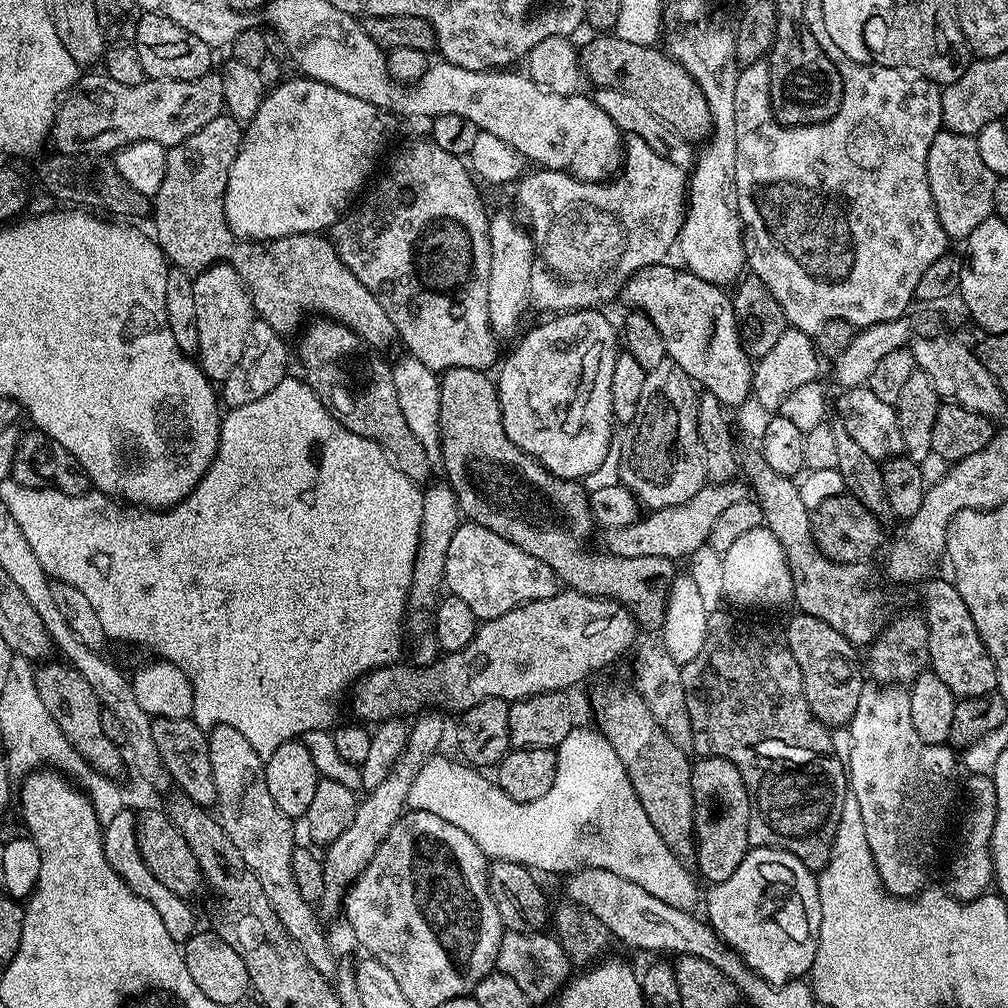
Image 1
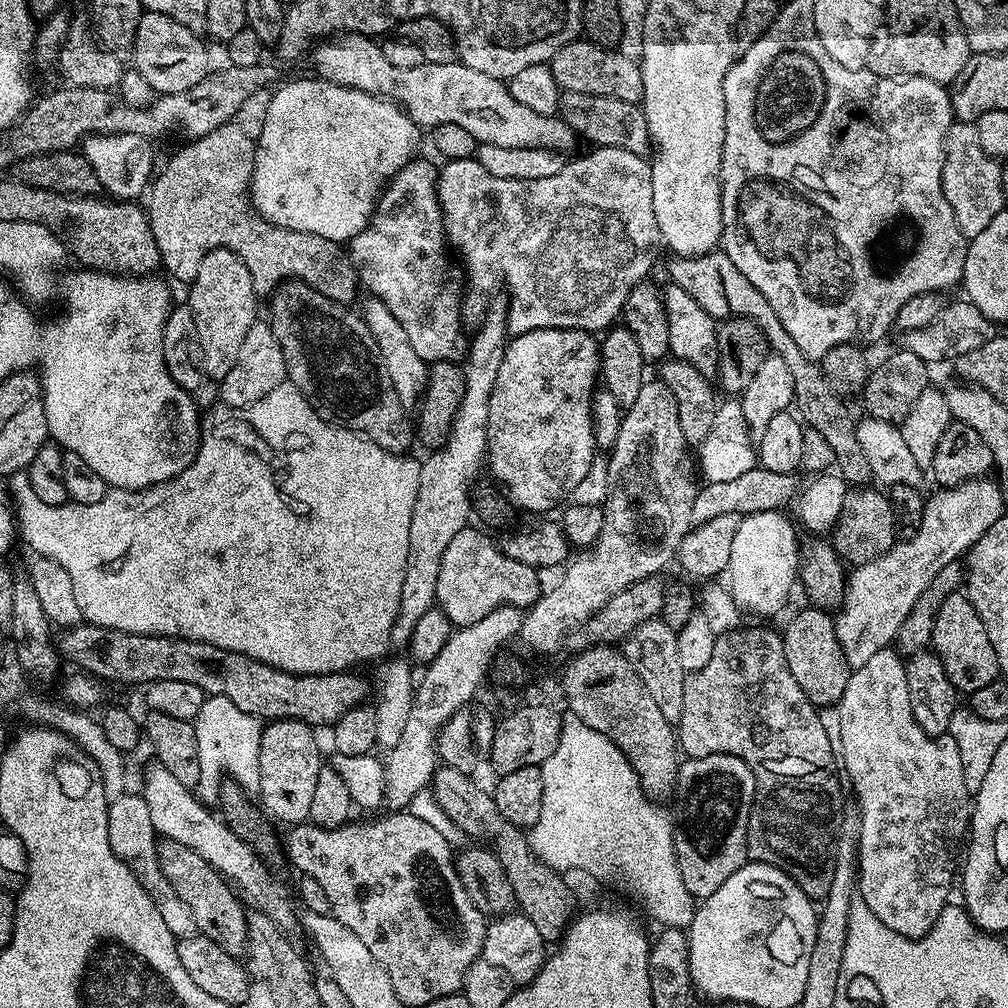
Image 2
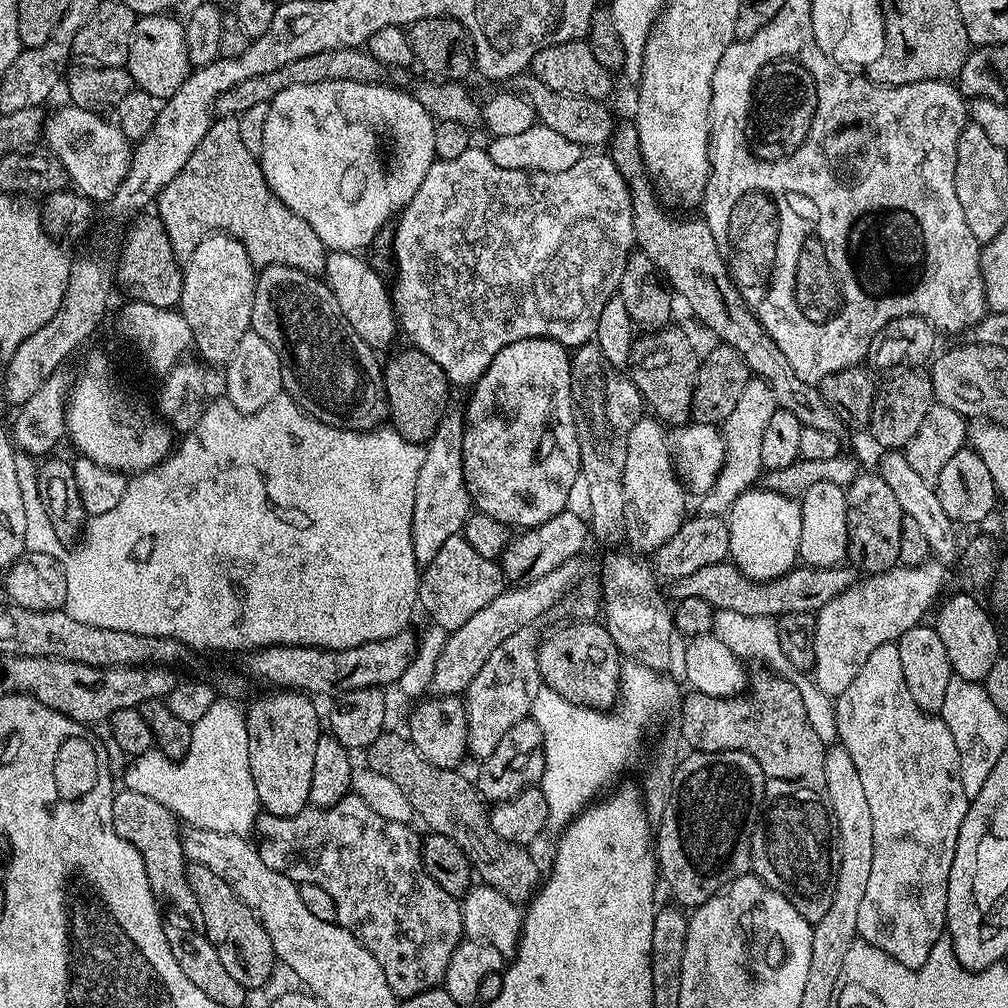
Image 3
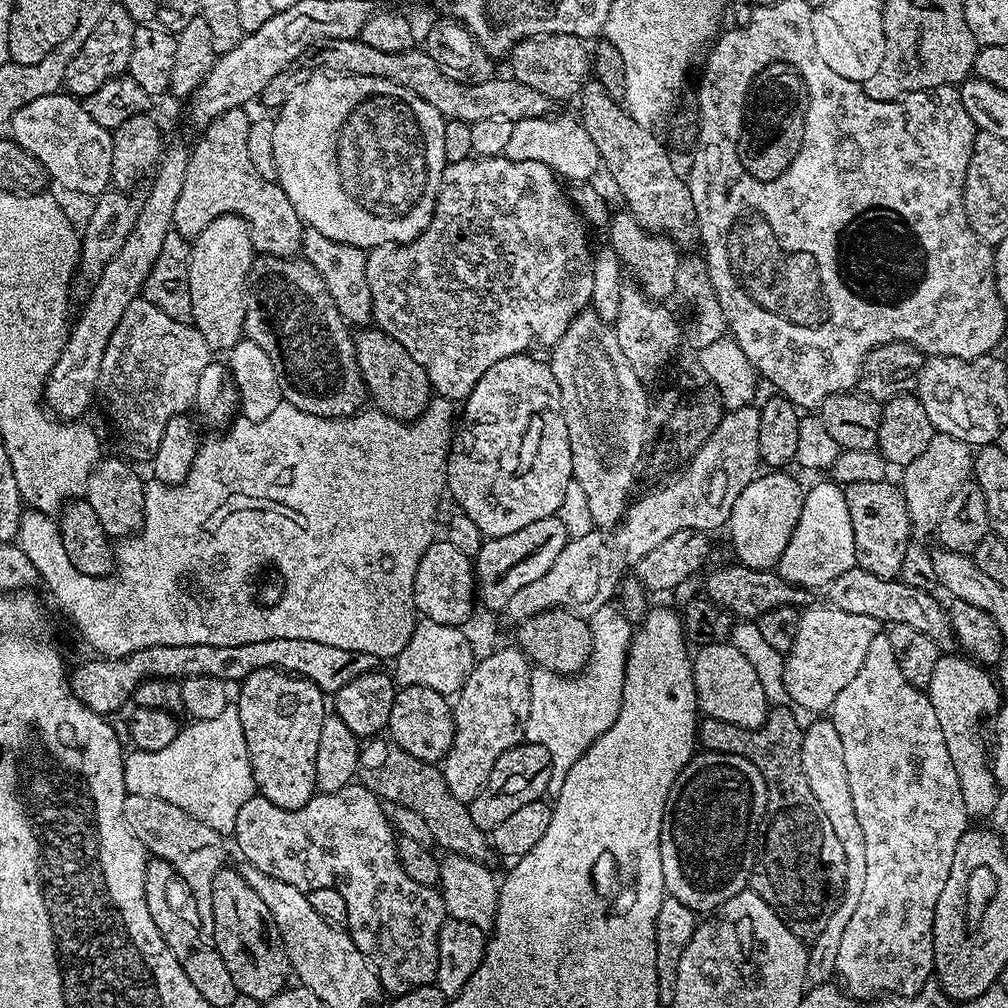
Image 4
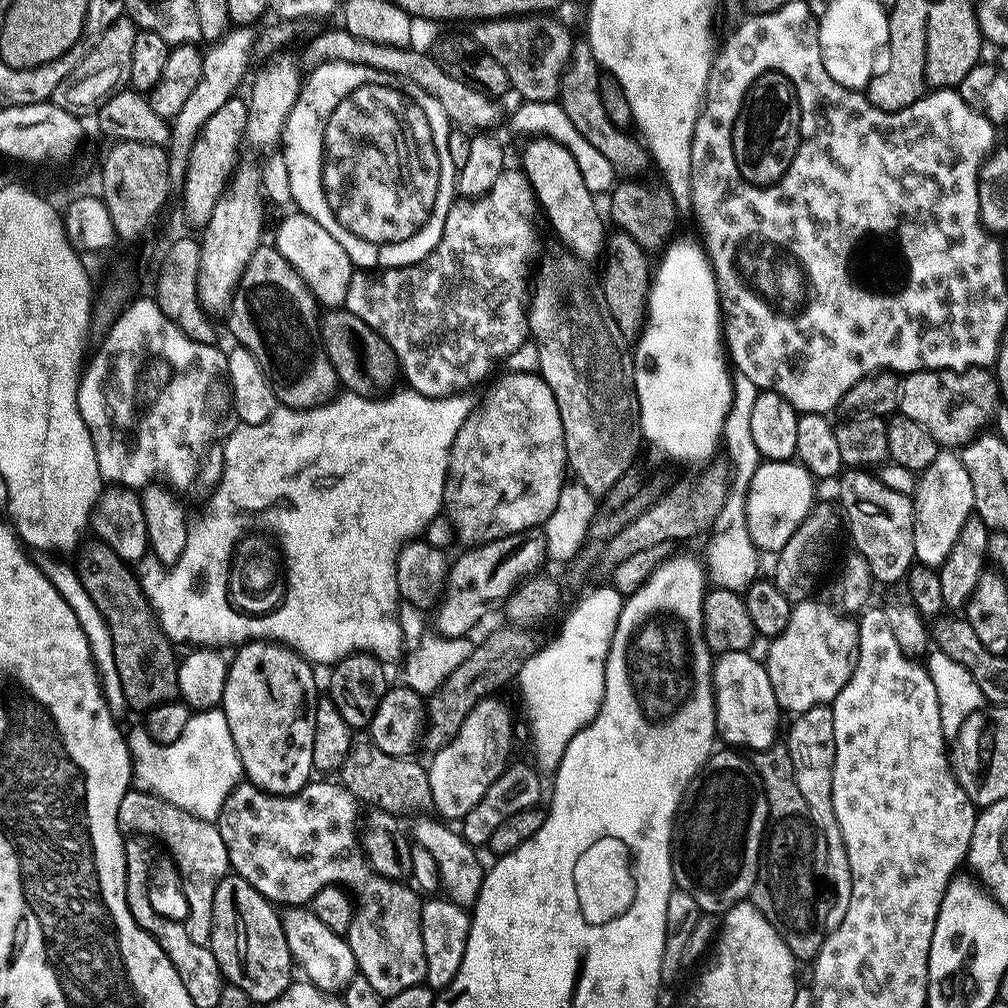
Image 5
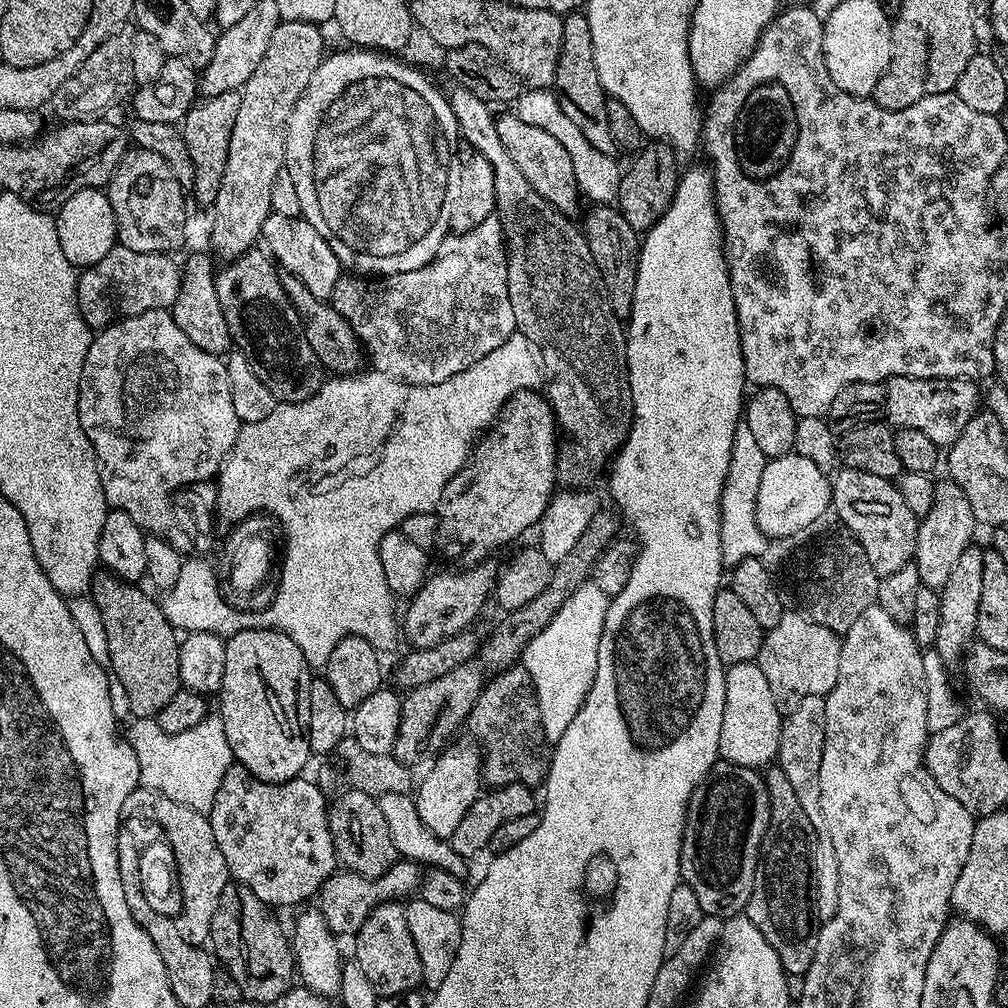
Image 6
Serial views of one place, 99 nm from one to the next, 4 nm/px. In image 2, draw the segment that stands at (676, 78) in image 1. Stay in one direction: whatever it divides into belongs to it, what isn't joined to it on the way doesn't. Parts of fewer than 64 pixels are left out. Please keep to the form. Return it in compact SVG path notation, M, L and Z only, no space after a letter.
M577 38L556 49L550 67L554 82L564 92L590 94L602 98L618 98L622 102L640 104L644 91L640 77L640 65L631 55L613 48L603 48L594 42Z

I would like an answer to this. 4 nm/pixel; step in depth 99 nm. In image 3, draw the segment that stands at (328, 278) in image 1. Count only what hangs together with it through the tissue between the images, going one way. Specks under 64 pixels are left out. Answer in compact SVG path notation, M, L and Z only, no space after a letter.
M234 116L219 117L208 129L206 138L198 142L198 150L190 154L190 162L178 170L178 174L163 188L154 201L154 211L162 218L162 226L166 226L166 234L170 238L170 246L174 246L177 260L186 262L194 250L198 250L198 242L202 242L213 232L226 232L233 236L246 250L257 269L271 264L290 266L294 270L302 270L306 274L320 278L325 275L324 267L328 261L328 252L324 243L310 230L310 222L298 218L290 206L286 206L270 190L266 178L260 169L259 159L246 150L238 131L238 119Z

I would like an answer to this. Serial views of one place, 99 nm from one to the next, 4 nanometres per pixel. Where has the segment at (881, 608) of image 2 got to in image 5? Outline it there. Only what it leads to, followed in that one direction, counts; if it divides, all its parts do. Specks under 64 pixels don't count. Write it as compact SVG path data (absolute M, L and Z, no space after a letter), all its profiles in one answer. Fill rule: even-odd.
M817 598L793 603L790 622L782 634L771 637L766 667L774 698L785 713L799 714L819 704L831 705L846 686L856 664L858 623L843 611L835 612ZM844 615L844 616L843 616ZM852 618L852 620L851 620Z

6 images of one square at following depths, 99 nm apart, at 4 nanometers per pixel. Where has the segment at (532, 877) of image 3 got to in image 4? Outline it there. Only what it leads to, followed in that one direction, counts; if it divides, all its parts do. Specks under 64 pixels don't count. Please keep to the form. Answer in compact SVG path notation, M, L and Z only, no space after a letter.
M374 738L361 749L358 780L380 797L381 801L401 804L414 810L414 814L422 814L426 826L430 826L433 841L437 845L440 843L445 848L445 853L481 862L489 859L489 833L483 832L474 824L468 813L468 804L459 801L450 792L443 771L436 764L414 758L389 739Z

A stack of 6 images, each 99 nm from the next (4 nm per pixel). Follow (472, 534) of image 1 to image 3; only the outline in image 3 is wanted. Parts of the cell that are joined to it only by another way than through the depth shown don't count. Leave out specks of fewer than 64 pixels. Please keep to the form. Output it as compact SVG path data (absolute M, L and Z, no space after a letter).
M461 534L447 540L446 546L438 550L434 562L423 565L418 604L421 609L424 607L435 627L451 630L463 626L471 616L478 614L478 610L482 610L482 606L486 606L486 602L494 602L505 587L504 569L497 561L482 558Z

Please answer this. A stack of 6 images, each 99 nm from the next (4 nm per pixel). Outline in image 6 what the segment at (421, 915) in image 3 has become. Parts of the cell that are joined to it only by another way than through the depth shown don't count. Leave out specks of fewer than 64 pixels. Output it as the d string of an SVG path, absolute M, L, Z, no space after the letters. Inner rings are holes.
M234 762L226 770L222 786L218 786L218 794L214 794L212 810L207 813L214 830L214 842L218 842L222 858L226 858L231 879L247 886L263 904L269 906L300 904L307 896L315 897L338 868L336 847L328 828L329 801L324 801L324 792L318 785L304 779L271 784L254 778L250 770ZM400 902L379 904L354 937L354 958L380 996L393 996L419 989L424 978L422 958L418 958L418 946L414 946L414 938L410 936L404 910L405 905Z

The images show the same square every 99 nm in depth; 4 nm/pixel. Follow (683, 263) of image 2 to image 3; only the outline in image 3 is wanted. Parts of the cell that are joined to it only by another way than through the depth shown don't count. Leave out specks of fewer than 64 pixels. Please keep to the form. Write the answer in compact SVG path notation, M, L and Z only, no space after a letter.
M617 123L612 129L612 139L606 145L606 152L611 156L614 166L618 166L622 178L628 182L632 195L636 248L646 258L650 258L650 262L654 262L668 287L692 307L693 314L717 336L717 341L728 344L741 355L753 377L766 381L779 407L790 410L804 423L805 428L826 430L840 436L846 426L840 421L838 414L834 414L834 410L826 406L826 402L820 397L819 387L802 382L802 378L798 378L798 374L790 370L790 362L786 362L782 350L778 350L770 334L766 334L758 318L741 298L718 250L718 242L714 242L714 234L710 234L708 223L702 218L687 220L684 216L671 216L660 205L661 197L646 175L635 123Z

